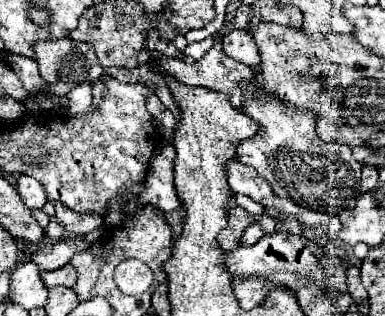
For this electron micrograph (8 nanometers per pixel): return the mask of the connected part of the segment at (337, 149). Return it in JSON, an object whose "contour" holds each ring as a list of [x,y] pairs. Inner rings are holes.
{"contour":[[[241,82],[239,86],[253,96],[249,102],[243,102],[241,112],[245,112],[259,124],[259,134],[241,140],[241,144],[237,146],[237,160],[253,166],[257,174],[273,186],[273,192],[277,196],[289,198],[309,210],[335,216],[343,208],[353,206],[355,198],[359,196],[359,178],[363,166],[353,158],[351,148],[343,144],[323,142],[315,134],[315,118],[309,110],[301,110],[299,106],[283,100],[257,98],[253,94],[255,84],[247,86],[245,82]]]}

